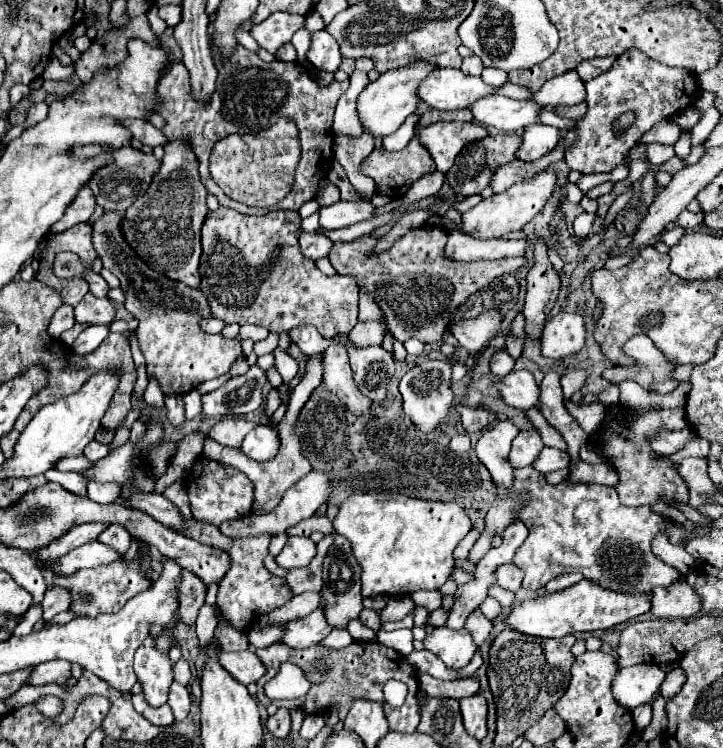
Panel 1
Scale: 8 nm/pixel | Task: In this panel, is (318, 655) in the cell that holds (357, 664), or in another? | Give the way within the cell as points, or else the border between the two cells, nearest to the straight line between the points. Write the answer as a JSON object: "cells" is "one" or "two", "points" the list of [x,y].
{"cells":"one","points":[[354,667]]}

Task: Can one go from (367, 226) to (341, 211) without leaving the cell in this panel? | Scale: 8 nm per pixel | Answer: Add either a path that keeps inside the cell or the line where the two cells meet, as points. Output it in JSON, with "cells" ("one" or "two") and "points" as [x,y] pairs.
{"cells":"two","points":[[319,227],[322,227],[324,230],[338,230],[370,219],[373,216]]}

